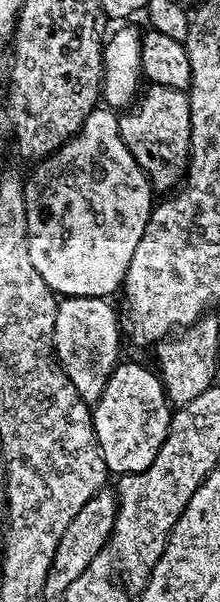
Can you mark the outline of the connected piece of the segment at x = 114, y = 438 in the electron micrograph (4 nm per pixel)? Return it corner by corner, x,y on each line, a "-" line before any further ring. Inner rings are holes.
120,362
112,370
104,392
92,405
94,433
100,454
106,463
106,471
110,474
125,474
128,472
143,472
152,466
152,458
160,450
170,429
171,405
166,399
166,391
162,389
162,381
158,379
157,371
145,368
142,364
126,364

